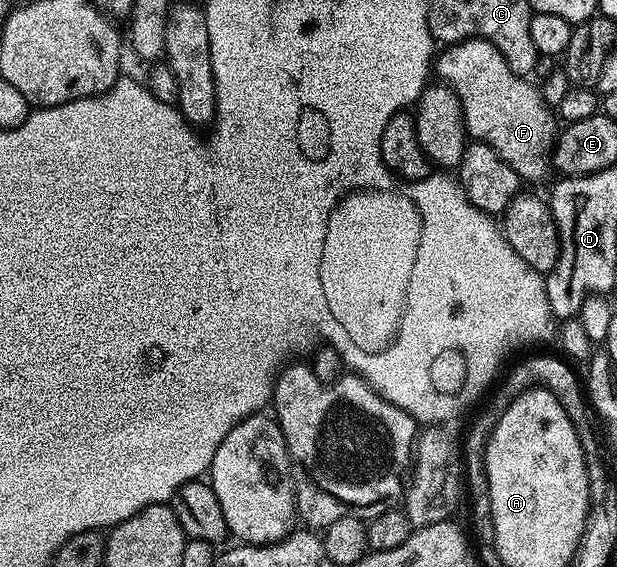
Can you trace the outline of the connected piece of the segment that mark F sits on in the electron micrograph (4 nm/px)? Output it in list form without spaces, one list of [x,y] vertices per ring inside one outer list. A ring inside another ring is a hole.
[[[466,38],[446,45],[442,50],[445,51],[436,55],[435,70],[445,77],[442,79],[459,96],[468,137],[487,143],[526,183],[543,181],[551,174],[551,159],[559,125],[553,119],[554,111],[545,103],[540,89],[536,85],[532,86],[528,77],[511,72],[507,68],[507,60],[503,60],[499,51],[484,38]]]

